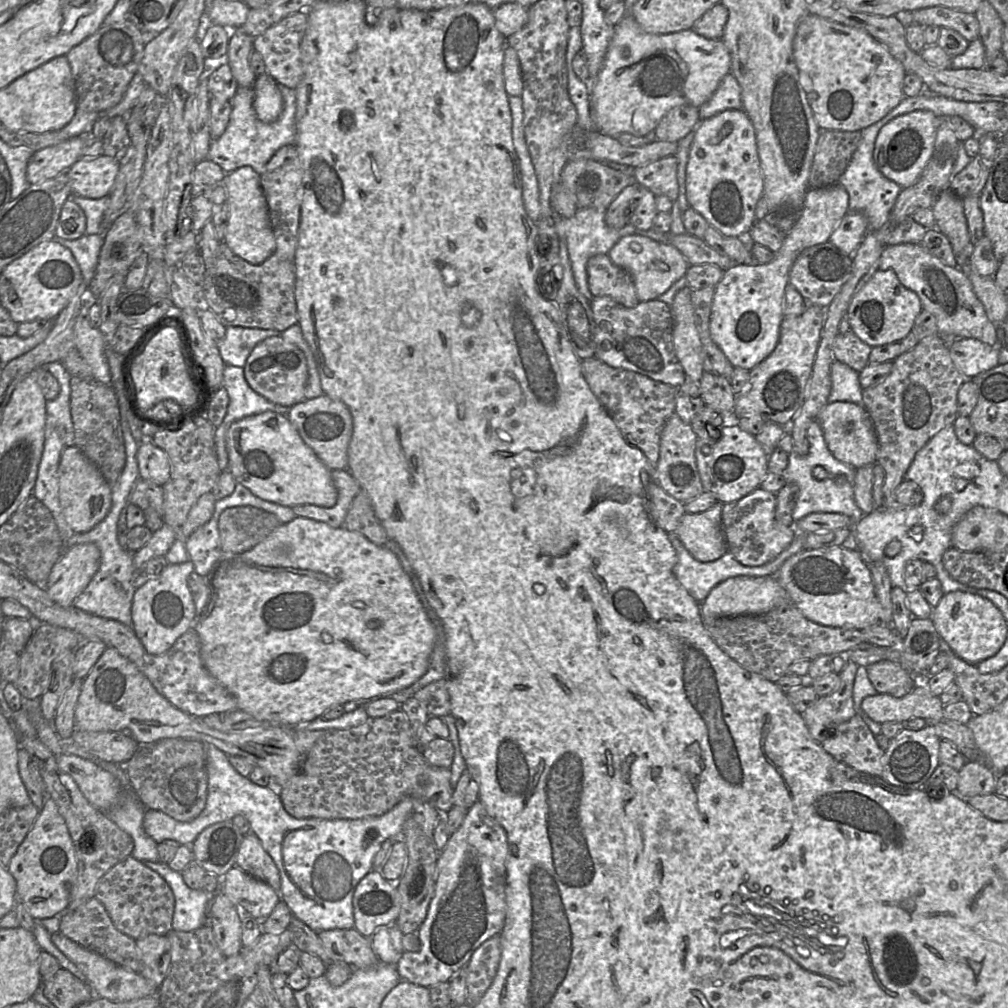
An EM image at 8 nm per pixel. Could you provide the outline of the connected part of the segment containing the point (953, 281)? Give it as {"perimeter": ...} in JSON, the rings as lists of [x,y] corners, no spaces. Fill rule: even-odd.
{"perimeter":[[[921,244],[888,245],[882,252],[880,270],[893,270],[900,282],[920,298],[924,310],[934,315],[938,334],[946,339],[974,338],[990,346],[998,345],[997,325],[991,322],[977,298],[967,275],[927,252]]]}

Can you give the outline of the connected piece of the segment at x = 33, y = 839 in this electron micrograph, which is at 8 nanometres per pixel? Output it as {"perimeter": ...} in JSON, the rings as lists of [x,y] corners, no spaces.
{"perimeter":[[[46,797],[33,827],[11,858],[7,867],[16,882],[16,897],[20,899],[29,915],[34,920],[42,920],[53,916],[61,916],[66,910],[70,894],[76,879],[76,855],[65,820],[58,811],[54,800]]]}

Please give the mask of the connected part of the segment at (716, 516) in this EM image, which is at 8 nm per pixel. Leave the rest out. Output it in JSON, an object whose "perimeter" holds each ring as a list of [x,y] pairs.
{"perimeter":[[[723,503],[701,513],[685,513],[675,531],[688,552],[698,561],[719,559],[727,551],[722,528]]]}

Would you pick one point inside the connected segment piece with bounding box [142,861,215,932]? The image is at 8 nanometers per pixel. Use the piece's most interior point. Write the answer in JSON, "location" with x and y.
{"location":[191,912]}

